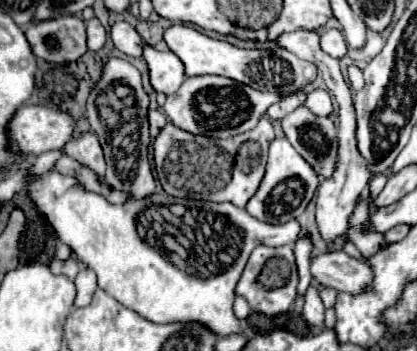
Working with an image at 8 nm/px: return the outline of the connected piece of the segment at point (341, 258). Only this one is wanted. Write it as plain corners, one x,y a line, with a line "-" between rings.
330,250
310,258
310,274
322,284
332,286
338,292
358,294
372,284
372,270
364,264
364,258
354,260
344,250

